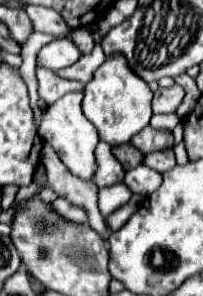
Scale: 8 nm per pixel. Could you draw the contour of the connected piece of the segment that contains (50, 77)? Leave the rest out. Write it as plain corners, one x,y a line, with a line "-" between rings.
37,70
37,78
39,78
39,96
43,100
47,100
49,104
67,92
75,92
75,90
83,92
83,88
85,88
83,82
61,78
51,70

